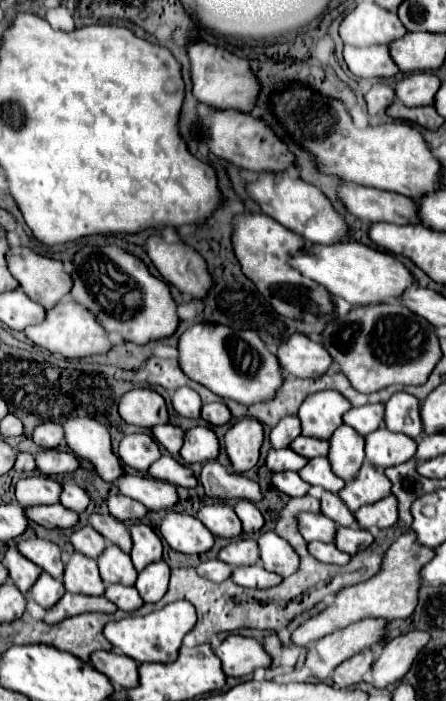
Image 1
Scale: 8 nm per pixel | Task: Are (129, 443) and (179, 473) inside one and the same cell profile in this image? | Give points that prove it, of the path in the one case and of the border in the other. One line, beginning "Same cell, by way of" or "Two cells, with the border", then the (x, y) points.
Two cells, with the border (147, 473), (147, 471), (150, 469), (150, 466), (154, 462), (156, 462), (158, 458), (160, 458), (163, 452)

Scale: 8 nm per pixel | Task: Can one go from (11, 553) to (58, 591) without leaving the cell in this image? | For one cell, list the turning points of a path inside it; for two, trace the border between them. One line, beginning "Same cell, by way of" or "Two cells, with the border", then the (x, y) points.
Two cells, with the border (28, 593), (30, 591), (30, 588), (32, 588), (32, 586), (36, 583), (36, 580), (40, 577), (40, 574), (43, 571)

